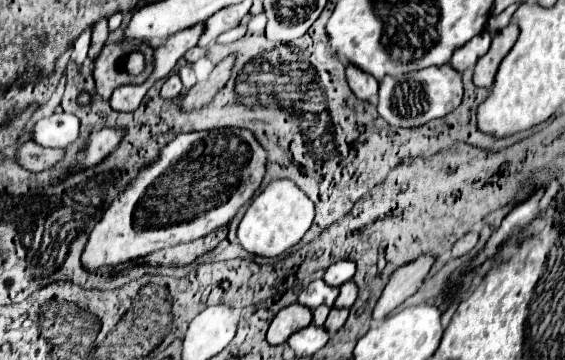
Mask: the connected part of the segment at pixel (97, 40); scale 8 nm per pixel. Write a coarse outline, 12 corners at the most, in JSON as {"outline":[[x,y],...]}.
{"outline":[[108,18],[94,24],[90,60],[98,56],[108,38]]}

